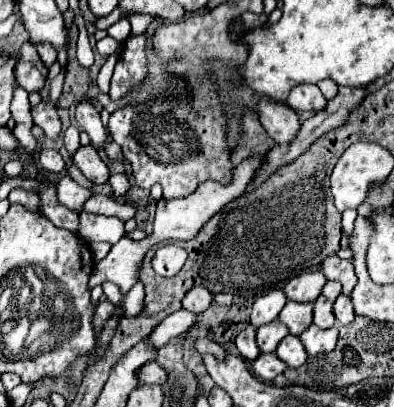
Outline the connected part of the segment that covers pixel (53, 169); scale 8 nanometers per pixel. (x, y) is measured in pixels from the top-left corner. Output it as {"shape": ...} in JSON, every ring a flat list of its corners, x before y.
{"shape":[[43,148,39,152,39,160,37,162,39,162,39,168,43,172,49,172,49,174,59,174,59,172,65,170,65,162,63,162,61,154,51,150,51,148]]}

